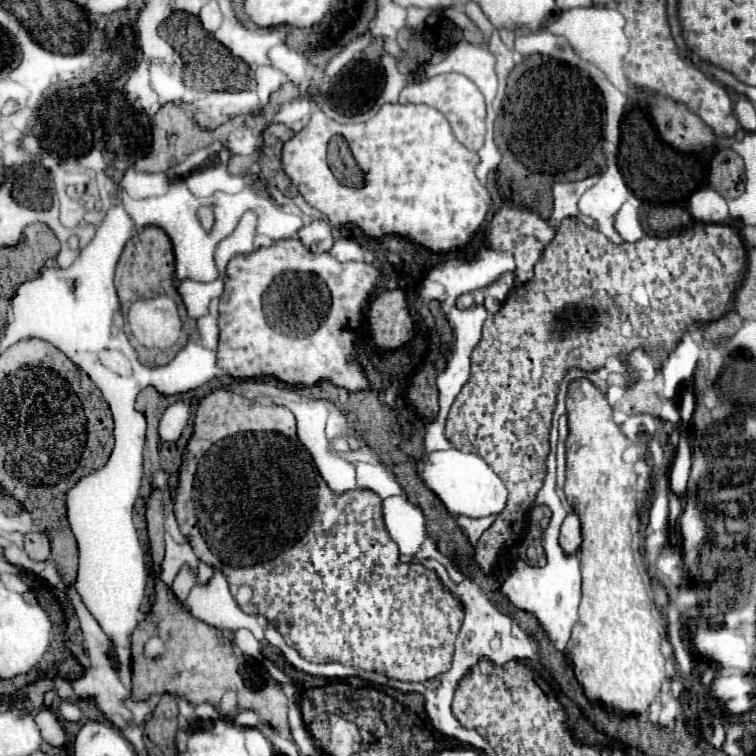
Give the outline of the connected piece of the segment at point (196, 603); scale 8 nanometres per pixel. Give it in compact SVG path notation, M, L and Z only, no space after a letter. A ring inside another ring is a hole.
M214 569L210 581L206 581L204 585L192 587L192 591L188 593L186 605L196 619L208 625L214 625L218 629L238 631L242 627L256 625L256 615L244 613L242 607L246 603L234 601L235 596L230 595L226 577Z

